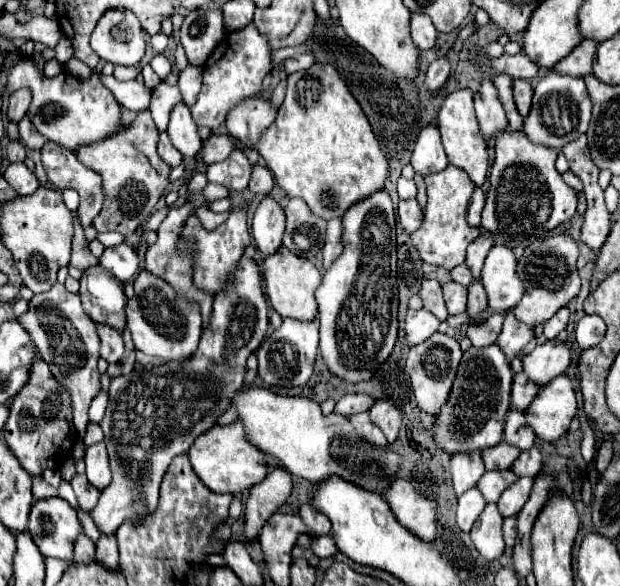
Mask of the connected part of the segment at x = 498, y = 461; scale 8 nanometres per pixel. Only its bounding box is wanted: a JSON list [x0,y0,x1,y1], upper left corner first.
[483,443,519,471]

